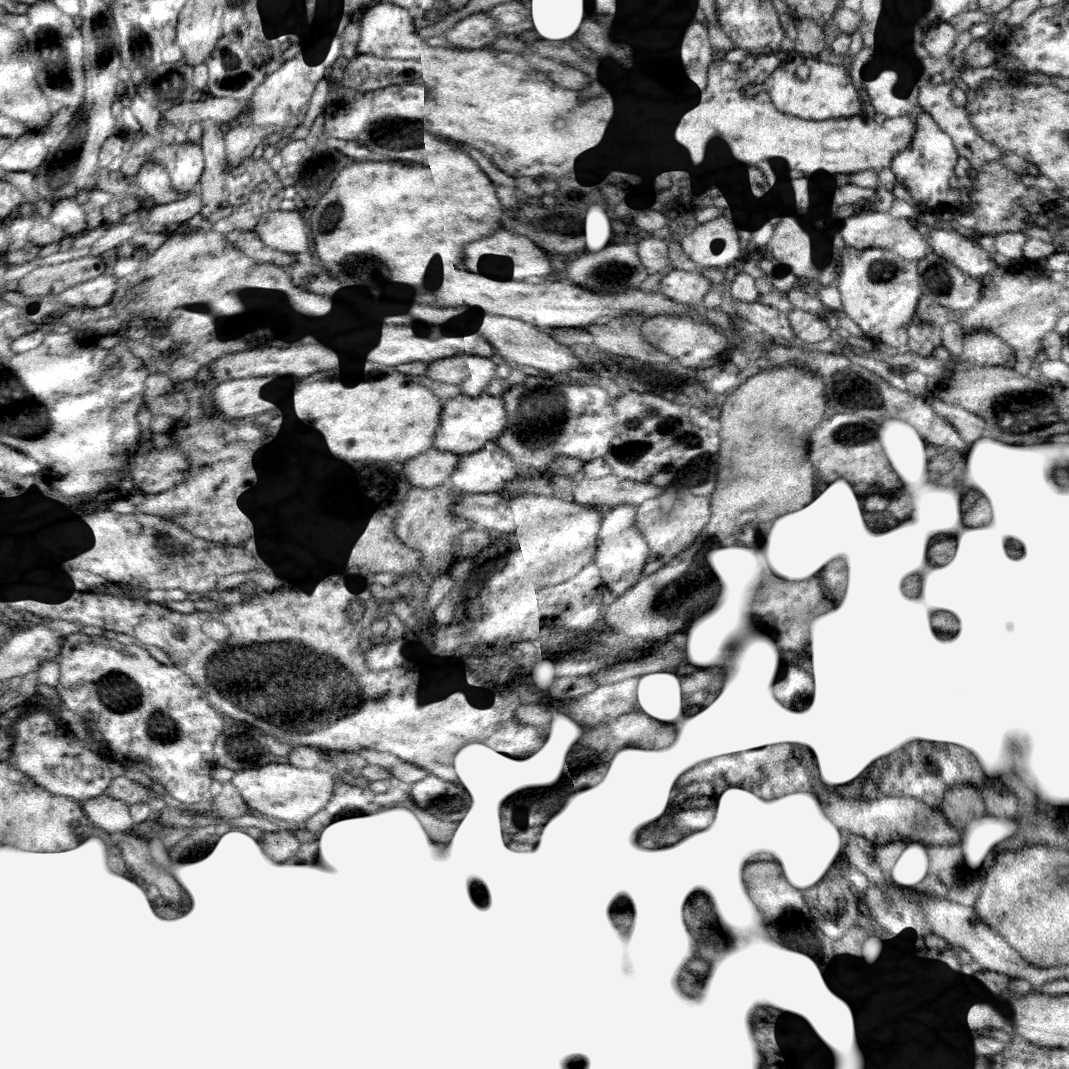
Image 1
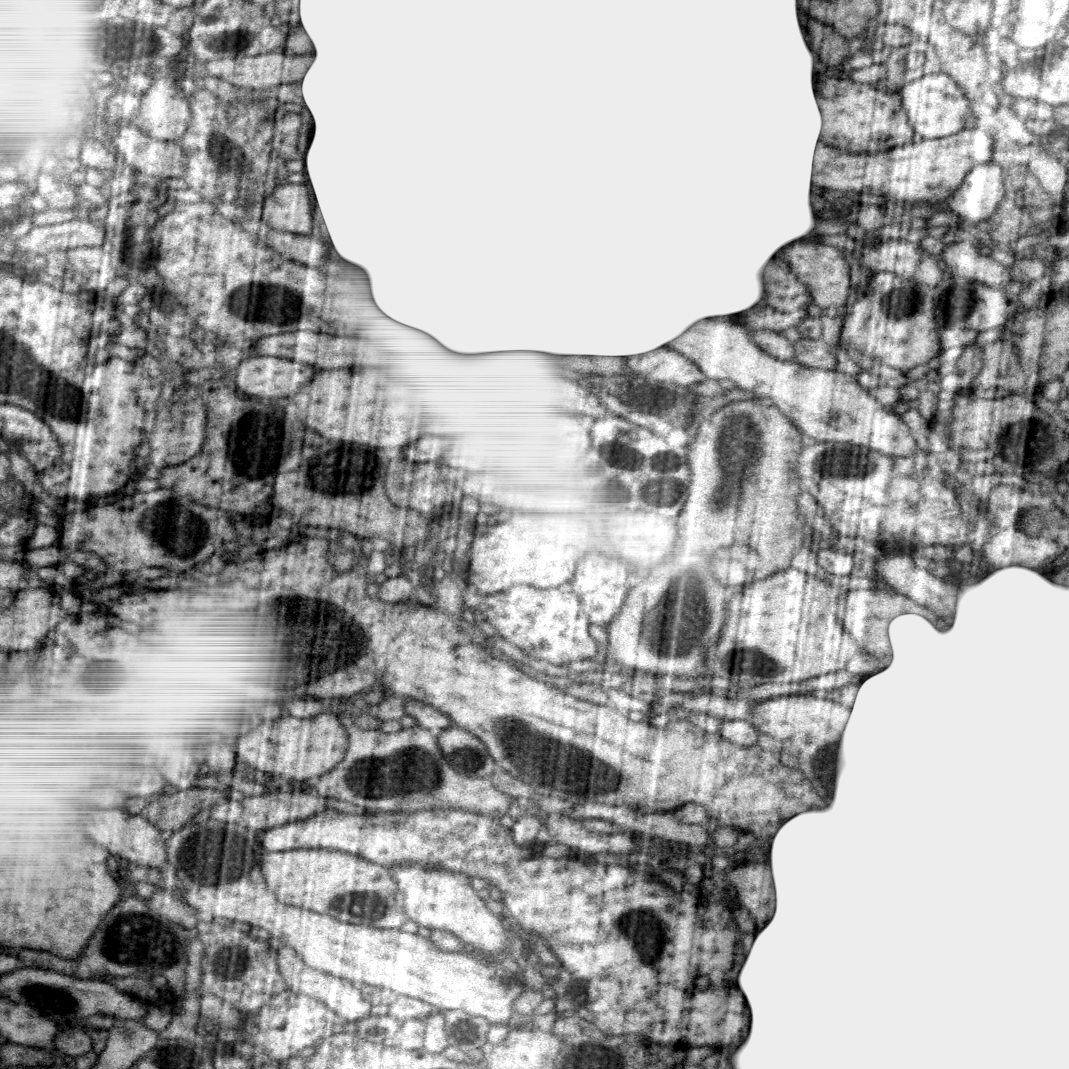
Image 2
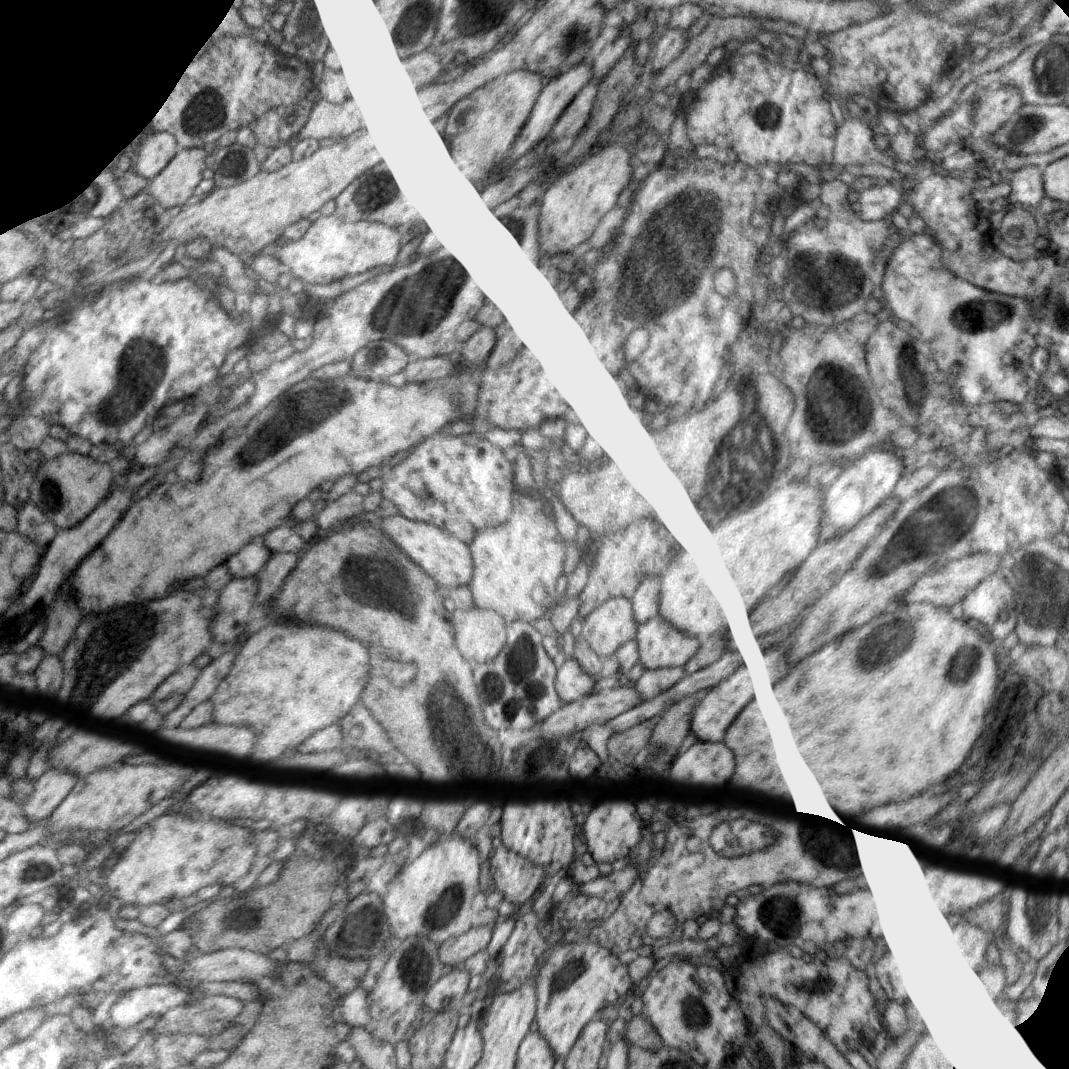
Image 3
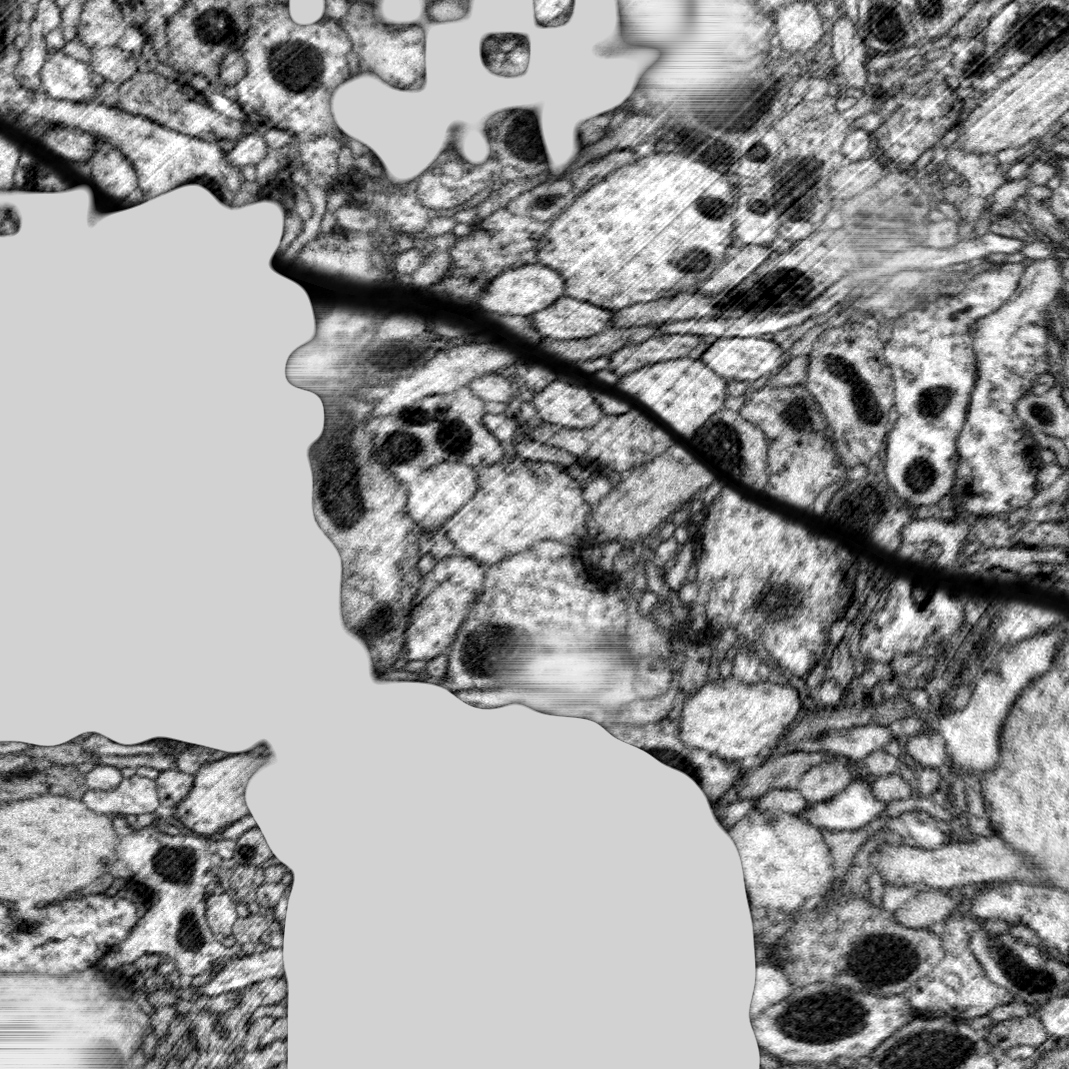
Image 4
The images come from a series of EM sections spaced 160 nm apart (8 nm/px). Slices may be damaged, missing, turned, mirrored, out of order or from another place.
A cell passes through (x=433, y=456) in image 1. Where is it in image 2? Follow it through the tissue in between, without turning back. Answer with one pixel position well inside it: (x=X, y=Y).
(x=430, y=449)

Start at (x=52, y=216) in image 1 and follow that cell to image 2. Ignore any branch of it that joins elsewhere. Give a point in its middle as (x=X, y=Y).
(x=60, y=196)

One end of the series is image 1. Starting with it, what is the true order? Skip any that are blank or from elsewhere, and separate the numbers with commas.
1, 2, 3, 4

